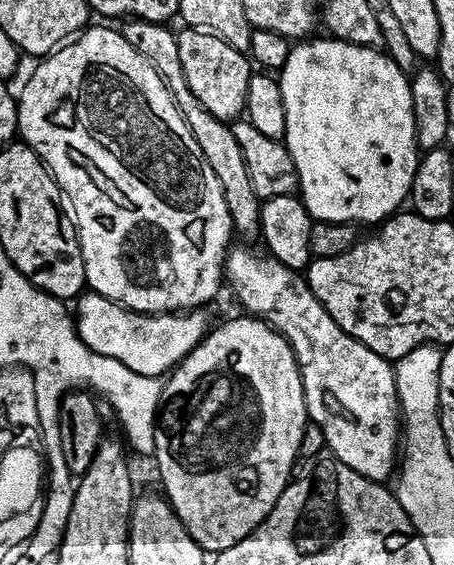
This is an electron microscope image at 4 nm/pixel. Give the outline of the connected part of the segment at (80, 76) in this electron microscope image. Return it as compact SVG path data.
M85 27L71 42L57 47L51 54L43 57L37 63L40 65L33 70L32 77L25 82L24 89L18 92L16 126L19 139L29 144L40 155L56 180L56 185L66 197L67 207L76 225L76 236L80 239L84 283L91 291L110 298L123 308L145 314L196 310L201 306L208 306L204 304L210 303L219 294L220 284L222 288L222 281L226 276L224 261L230 251L228 239L233 239L234 236L230 210L226 210L222 186L218 186L218 178L214 170L210 170L210 162L202 158L202 150L198 142L194 142L190 126L186 126L182 114L178 114L178 106L174 106L170 90L166 90L162 78L158 78L158 70L154 70L151 62L142 58L142 54L138 54L138 50L134 50L134 46L126 42L123 31L92 27Z

